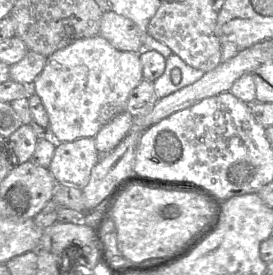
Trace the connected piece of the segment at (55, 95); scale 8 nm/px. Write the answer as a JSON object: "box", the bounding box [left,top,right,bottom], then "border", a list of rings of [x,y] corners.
{"box":[31,35,142,142],"border":[[[100,35],[75,41],[54,52],[31,86],[49,118],[49,126],[61,142],[94,138],[116,115],[126,111],[131,91],[142,81],[139,53],[114,48]]]}

